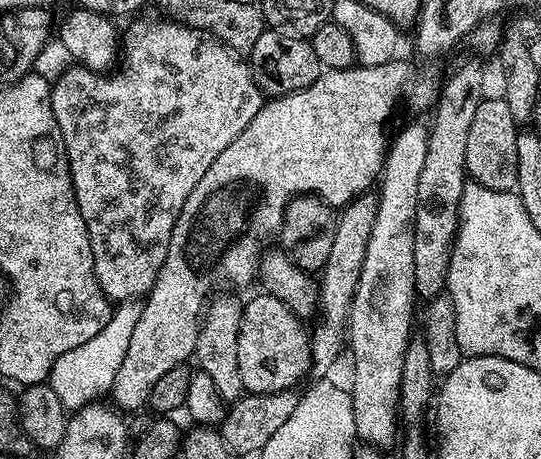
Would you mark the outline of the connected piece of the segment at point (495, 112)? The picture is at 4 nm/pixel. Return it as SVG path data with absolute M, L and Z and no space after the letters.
M502 96L484 97L483 101L477 104L477 112L469 128L469 140L465 143L467 178L485 188L514 191L517 187L517 136L520 132L520 127L513 120L513 112L509 112L509 104L505 104Z

